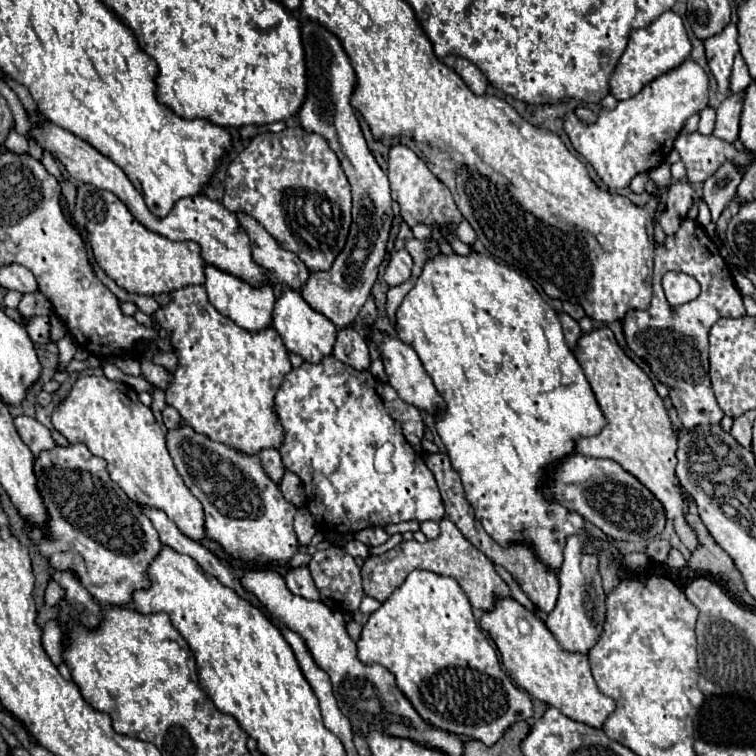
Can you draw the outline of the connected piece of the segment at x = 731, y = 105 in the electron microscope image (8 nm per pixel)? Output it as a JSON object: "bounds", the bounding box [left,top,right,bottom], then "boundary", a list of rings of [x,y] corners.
{"bounds":[714,92,742,142],"boundary":[[[742,92],[730,94],[718,108],[716,108],[716,124],[714,124],[714,136],[722,138],[726,142],[738,140],[738,122],[742,112]]]}

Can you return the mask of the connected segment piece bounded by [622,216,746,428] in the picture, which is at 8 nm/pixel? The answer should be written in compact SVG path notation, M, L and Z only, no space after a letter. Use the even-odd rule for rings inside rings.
M684 218L674 236L666 236L662 244L654 244L654 296L646 310L628 310L622 318L622 328L628 348L640 356L652 370L652 374L670 388L672 406L678 412L684 428L694 428L698 424L716 424L722 420L724 412L718 406L710 378L708 378L708 332L720 318L740 318L746 314L742 296L734 284L732 272L726 260L720 256L718 246L706 234L706 230L694 218ZM670 270L694 276L702 292L696 300L670 306L662 294L662 276Z

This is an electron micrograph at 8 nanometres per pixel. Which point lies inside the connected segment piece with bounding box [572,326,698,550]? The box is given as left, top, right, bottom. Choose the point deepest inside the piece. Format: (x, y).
(638, 434)

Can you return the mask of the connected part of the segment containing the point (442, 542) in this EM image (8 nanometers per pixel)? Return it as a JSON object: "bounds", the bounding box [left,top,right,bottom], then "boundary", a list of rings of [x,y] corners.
{"bounds":[362,518,510,610],"boundary":[[[448,518],[440,520],[440,536],[434,540],[426,540],[424,544],[420,544],[416,540],[410,540],[410,542],[402,540],[398,546],[394,546],[392,550],[388,550],[380,556],[368,556],[362,566],[364,592],[368,596],[384,602],[402,584],[402,578],[406,578],[406,574],[410,574],[410,570],[432,570],[436,574],[454,578],[460,584],[460,588],[466,592],[472,606],[480,608],[480,610],[490,610],[490,606],[494,604],[494,596],[502,596],[502,598],[510,596],[510,590],[508,590],[506,582],[494,570],[494,564],[478,548],[474,548],[462,536],[462,532],[456,528],[456,524],[450,522]]]}

